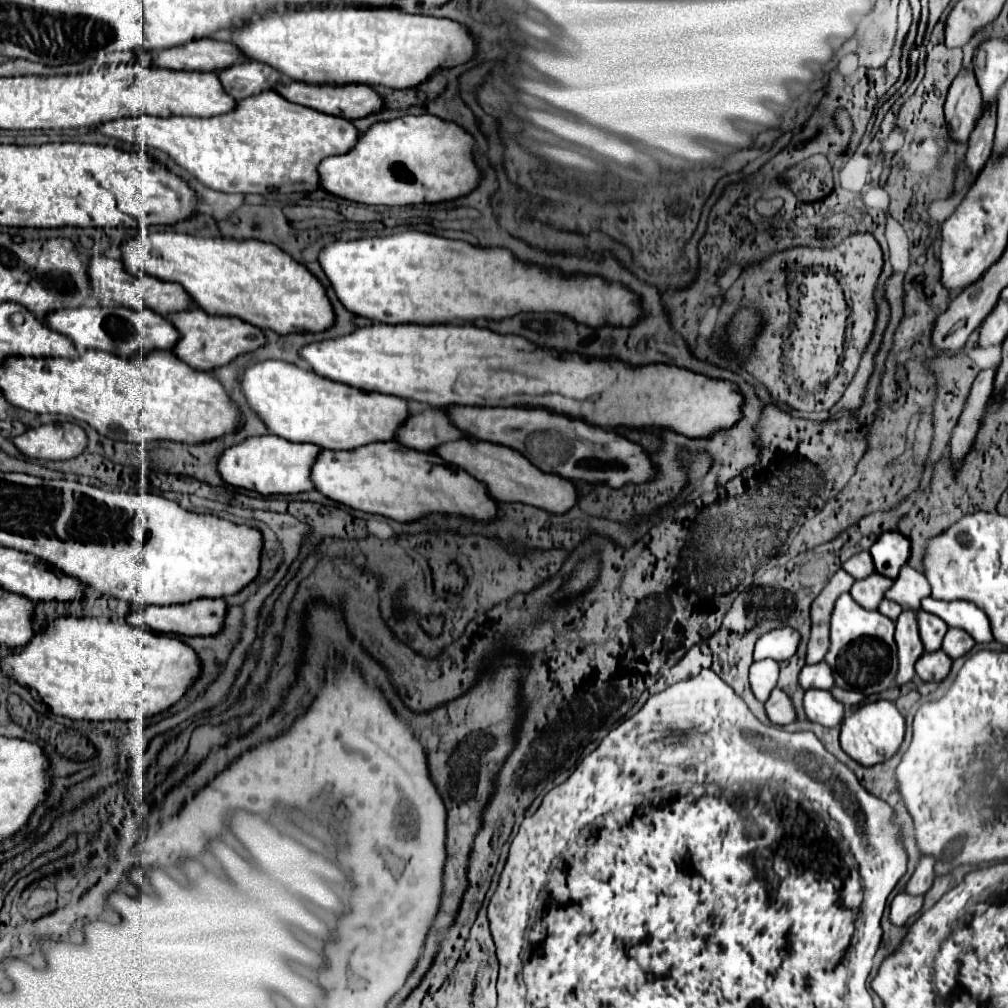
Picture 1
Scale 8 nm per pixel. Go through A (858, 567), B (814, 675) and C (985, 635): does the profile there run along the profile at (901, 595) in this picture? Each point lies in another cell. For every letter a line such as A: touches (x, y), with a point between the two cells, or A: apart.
A: apart
B: apart
C: touches (922, 599)

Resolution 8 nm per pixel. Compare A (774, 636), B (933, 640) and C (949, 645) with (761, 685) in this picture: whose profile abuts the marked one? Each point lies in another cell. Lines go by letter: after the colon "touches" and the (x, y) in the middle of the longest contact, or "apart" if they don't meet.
A: touches (767, 658)
B: apart
C: apart

